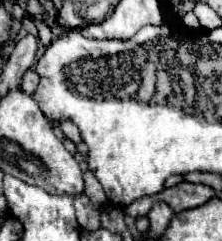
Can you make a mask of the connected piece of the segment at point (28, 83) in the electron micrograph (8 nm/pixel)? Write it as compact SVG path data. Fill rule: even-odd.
M29 69L29 71L23 75L23 85L21 85L21 89L23 89L25 93L33 95L35 89L37 89L37 85L39 85L39 73L37 73L35 69Z

